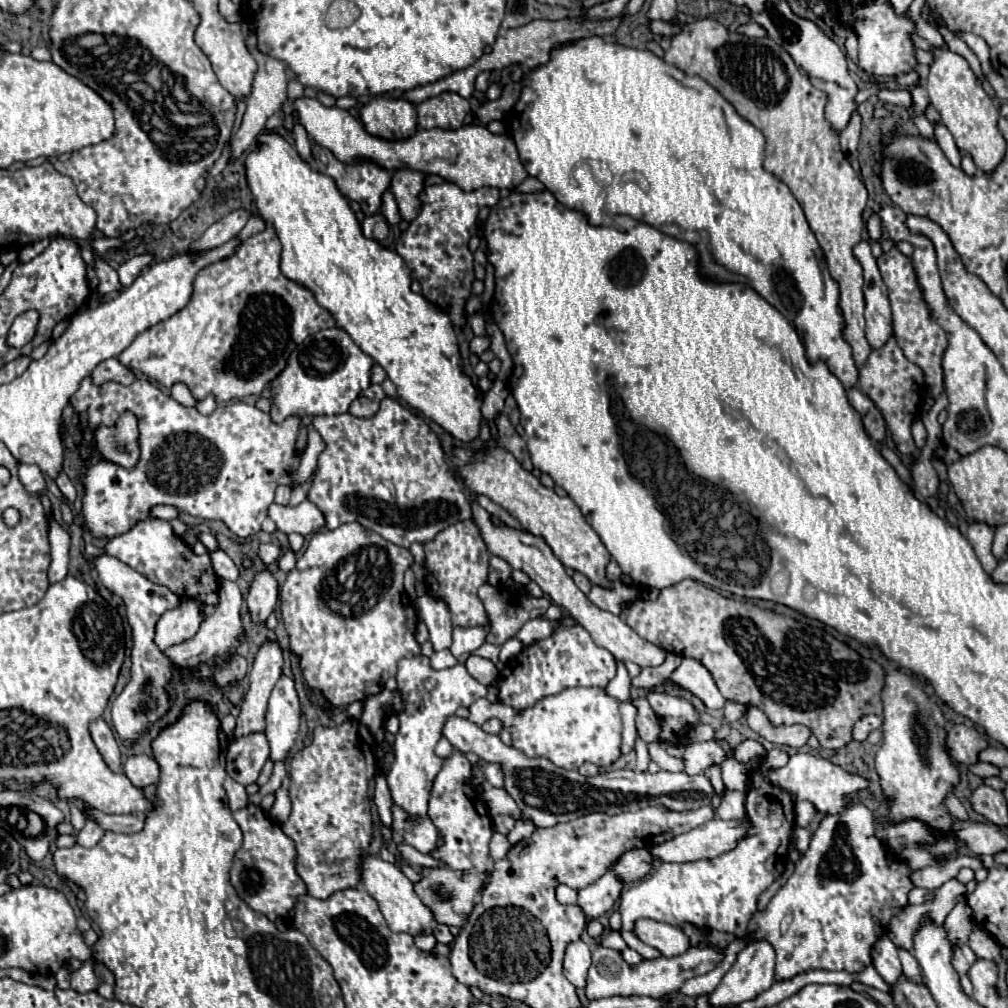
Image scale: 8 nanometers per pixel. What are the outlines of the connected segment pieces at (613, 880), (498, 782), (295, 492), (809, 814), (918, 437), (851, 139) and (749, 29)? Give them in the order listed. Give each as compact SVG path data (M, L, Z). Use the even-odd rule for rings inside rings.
M609 866L607 872L597 882L579 890L577 904L583 908L587 918L595 920L613 908L623 886L625 882L615 876L615 866Z
M485 764L485 778L495 788L503 788L505 784L505 774L501 774L501 766L497 764Z
M309 478L309 480L305 480L305 483L292 488L289 506L296 506L307 498L307 494L309 494L309 482L313 482L313 478Z
M797 802L797 804L795 804L795 822L797 822L799 826L807 828L807 826L811 824L813 816L815 816L815 808L813 808L811 802Z
M915 420L913 426L911 426L911 430L913 430L913 440L915 440L917 448L923 448L923 444L925 444L925 436L927 436L923 422L921 422L921 420Z
M855 110L855 112L853 112L853 118L849 120L849 124L847 124L845 130L839 134L839 138L841 138L841 150L843 150L845 154L851 154L851 152L857 150L859 134L861 134L861 116L859 116L859 112Z
M749 22L749 24L743 24L737 28L737 32L749 36L749 38L765 38L765 28L763 26L757 26L757 22Z

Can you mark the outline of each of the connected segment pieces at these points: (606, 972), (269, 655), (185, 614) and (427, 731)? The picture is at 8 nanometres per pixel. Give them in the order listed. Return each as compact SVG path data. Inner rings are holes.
M597 946L593 952L593 964L587 978L585 994L589 1000L609 998L609 996L649 996L649 998L661 998L665 994L677 992L681 984L693 976L701 976L711 972L717 964L721 964L725 958L725 952L717 946L705 946L705 948L689 948L685 954L675 958L657 958L657 960L645 960L635 970L629 968L629 964L623 962L621 954L603 946Z
M277 638L265 640L255 656L255 662L249 672L249 692L245 694L241 714L237 716L235 738L263 732L265 730L265 710L269 694L275 682L281 678L283 672L283 650Z
M197 598L181 602L179 608L169 610L161 616L155 628L155 644L161 650L181 644L193 638L203 622L203 604Z
M413 656L403 658L399 662L397 690L405 700L405 710L399 712L401 728L395 736L393 744L395 762L387 774L387 784L393 802L407 812L409 820L415 820L417 816L427 818L427 804L429 794L433 790L433 778L439 774L445 762L433 752L435 744L441 738L441 728L459 706L471 706L477 698L483 698L487 694L487 686L479 684L463 664L457 664L447 670L433 670L429 666L429 658Z

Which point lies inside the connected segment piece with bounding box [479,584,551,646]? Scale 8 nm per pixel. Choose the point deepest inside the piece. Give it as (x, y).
(506, 618)

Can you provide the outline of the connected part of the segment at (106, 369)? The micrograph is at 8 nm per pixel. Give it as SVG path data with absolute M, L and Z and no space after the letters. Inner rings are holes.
M103 360L91 374L91 380L95 386L101 386L105 382L117 382L117 384L123 384L123 386L129 386L133 380L135 380L135 374L125 368L119 360Z

